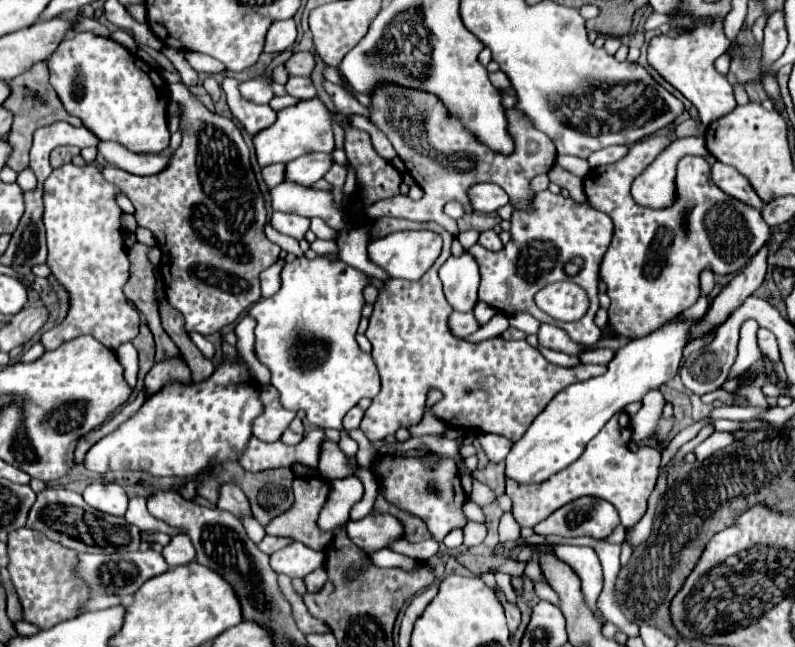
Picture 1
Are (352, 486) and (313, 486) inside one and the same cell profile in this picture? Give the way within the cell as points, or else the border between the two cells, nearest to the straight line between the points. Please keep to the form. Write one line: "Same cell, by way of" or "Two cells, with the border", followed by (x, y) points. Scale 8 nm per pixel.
Two cells, with the border (331, 481), (330, 493), (325, 506), (320, 512), (318, 526), (323, 531), (334, 533)

